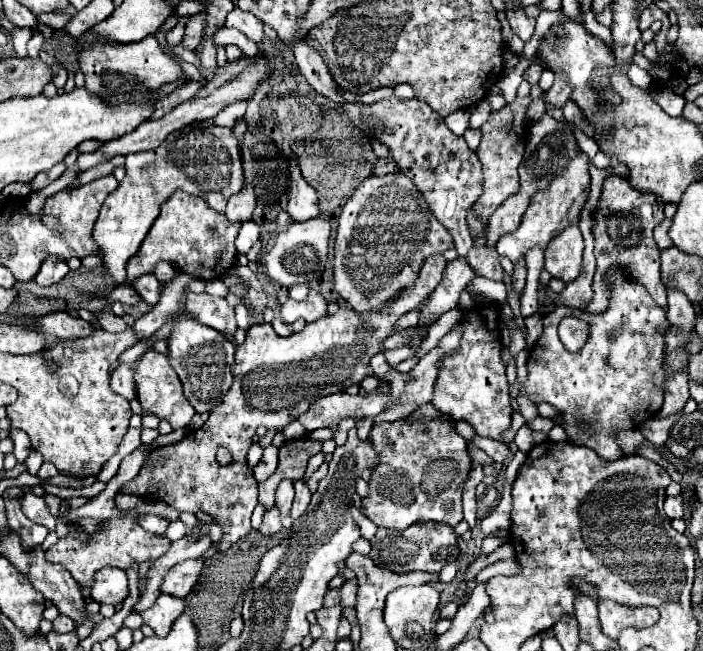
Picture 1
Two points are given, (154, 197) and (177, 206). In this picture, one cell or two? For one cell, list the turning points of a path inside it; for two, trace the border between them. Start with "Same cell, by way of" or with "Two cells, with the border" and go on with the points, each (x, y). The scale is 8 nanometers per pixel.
Two cells, with the border (152, 226), (158, 215), (160, 215), (161, 206), (166, 201), (169, 201), (170, 197), (177, 190), (201, 197), (204, 201)

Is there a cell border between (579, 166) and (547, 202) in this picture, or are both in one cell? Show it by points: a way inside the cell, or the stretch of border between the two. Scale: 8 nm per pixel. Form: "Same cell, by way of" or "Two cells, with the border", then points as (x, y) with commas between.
Same cell, by way of (566, 198)

